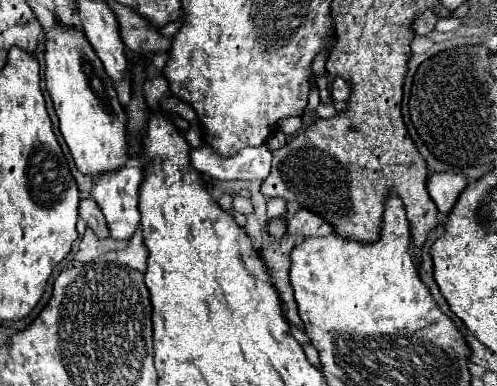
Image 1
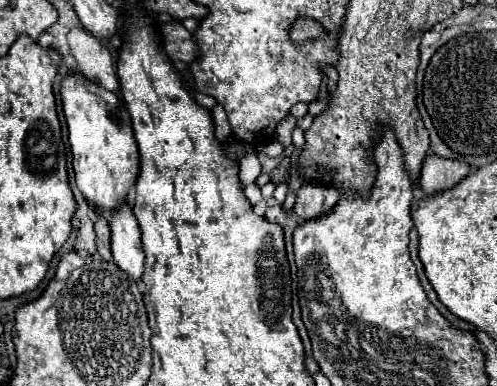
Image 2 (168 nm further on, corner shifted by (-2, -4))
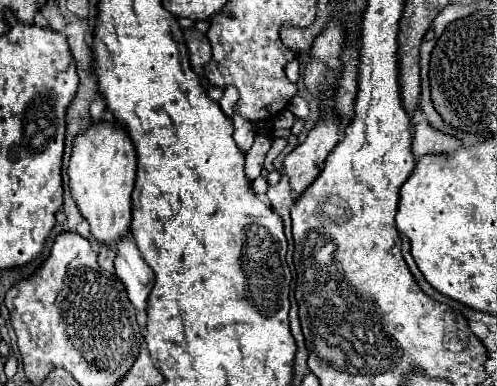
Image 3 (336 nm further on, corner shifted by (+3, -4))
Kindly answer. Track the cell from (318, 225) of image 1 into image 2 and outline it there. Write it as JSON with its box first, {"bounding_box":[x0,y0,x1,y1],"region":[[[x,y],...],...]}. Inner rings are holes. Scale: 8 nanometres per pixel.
{"bounding_box":[294,183,340,221],"region":[[[302,183],[298,195],[294,213],[302,217],[302,221],[310,221],[314,217],[328,215],[338,205],[340,193],[334,187],[322,187],[316,183]]]}

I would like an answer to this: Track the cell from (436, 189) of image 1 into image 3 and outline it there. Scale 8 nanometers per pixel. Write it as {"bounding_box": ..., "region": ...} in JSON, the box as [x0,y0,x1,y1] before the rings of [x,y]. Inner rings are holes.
{"bounding_box":[413,121,463,157],"region":[[[417,121],[413,127],[413,155],[421,157],[425,153],[451,153],[459,149],[463,143],[461,139],[453,139],[443,131],[437,131],[429,125],[429,121]]]}

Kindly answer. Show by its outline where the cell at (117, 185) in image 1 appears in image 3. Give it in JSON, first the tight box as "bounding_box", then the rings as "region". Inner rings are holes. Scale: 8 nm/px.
{"bounding_box":[115,239,155,311],"region":[[[123,239],[121,243],[117,243],[115,271],[123,281],[127,297],[135,305],[135,309],[147,311],[147,297],[153,289],[155,275],[151,267],[141,259],[141,253],[131,239]]]}

